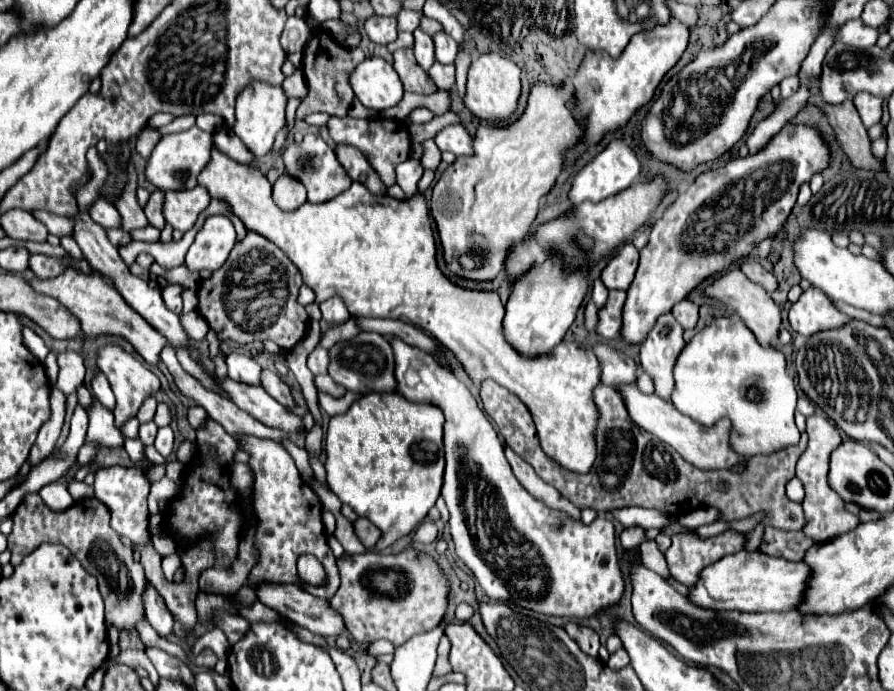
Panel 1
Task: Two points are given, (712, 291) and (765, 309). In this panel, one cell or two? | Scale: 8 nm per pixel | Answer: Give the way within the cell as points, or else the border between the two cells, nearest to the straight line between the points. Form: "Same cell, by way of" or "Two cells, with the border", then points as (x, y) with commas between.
Same cell, by way of (721, 289)

